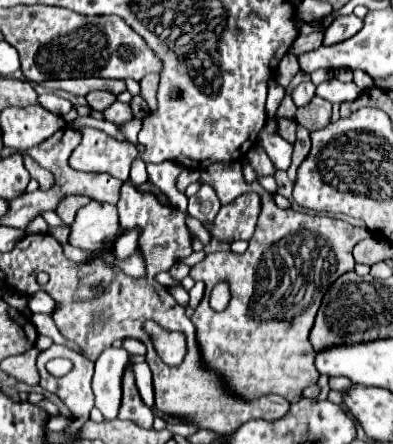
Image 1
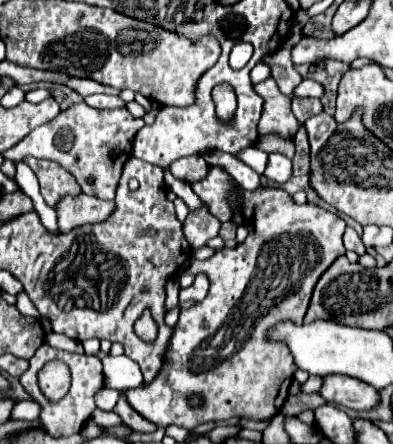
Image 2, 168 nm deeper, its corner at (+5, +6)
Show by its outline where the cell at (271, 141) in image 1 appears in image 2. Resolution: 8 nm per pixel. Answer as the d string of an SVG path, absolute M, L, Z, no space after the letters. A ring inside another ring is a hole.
M270 152L268 154L268 166L266 166L264 176L268 176L270 180L282 184L282 182L286 182L290 178L290 174L292 174L292 162L284 154Z

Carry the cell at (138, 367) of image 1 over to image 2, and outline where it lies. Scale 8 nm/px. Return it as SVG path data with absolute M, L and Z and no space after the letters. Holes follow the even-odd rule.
M100 354L102 364L104 364L104 382L116 390L130 390L140 384L142 372L134 360L128 360L128 356L110 356L110 354Z

